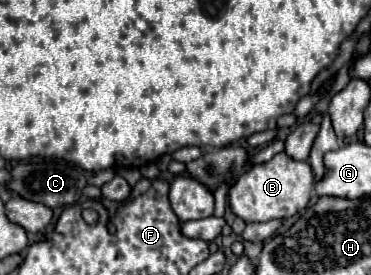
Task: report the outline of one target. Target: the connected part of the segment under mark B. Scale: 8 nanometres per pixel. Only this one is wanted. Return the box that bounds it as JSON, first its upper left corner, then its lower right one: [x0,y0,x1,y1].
[228,153,314,223]

